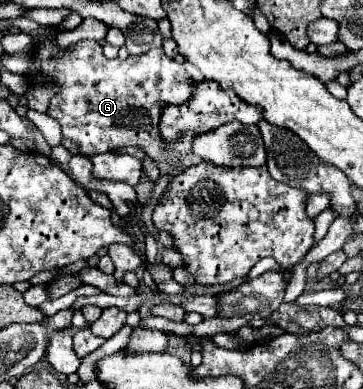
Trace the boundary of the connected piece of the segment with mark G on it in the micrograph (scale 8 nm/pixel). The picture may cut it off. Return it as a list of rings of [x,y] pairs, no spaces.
[[[81,40],[67,49],[59,49],[55,41],[45,41],[43,45],[39,45],[35,49],[31,73],[34,71],[40,75],[40,78],[51,78],[61,87],[61,91],[51,99],[47,115],[59,121],[63,137],[75,141],[85,157],[93,157],[99,153],[107,153],[107,151],[123,149],[123,147],[131,147],[131,145],[143,149],[153,161],[161,161],[161,163],[177,163],[177,161],[181,161],[183,155],[191,153],[191,141],[195,139],[195,135],[191,131],[185,131],[181,135],[181,141],[177,141],[177,143],[165,143],[159,135],[161,109],[169,103],[181,105],[183,101],[189,101],[189,97],[197,85],[187,75],[183,63],[169,59],[165,55],[163,47],[151,49],[149,53],[141,55],[130,55],[129,59],[124,61],[119,58],[105,59],[101,45],[97,41]]]

